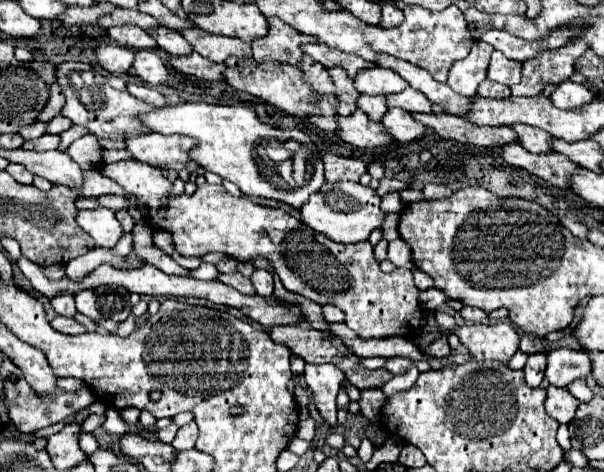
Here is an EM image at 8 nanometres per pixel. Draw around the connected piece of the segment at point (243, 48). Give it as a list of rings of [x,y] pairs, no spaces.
[[[199,28],[183,30],[183,36],[193,46],[193,50],[211,62],[225,62],[229,56],[237,58],[251,58],[251,46],[247,42],[239,42],[239,38],[231,36],[217,36],[209,34]]]

